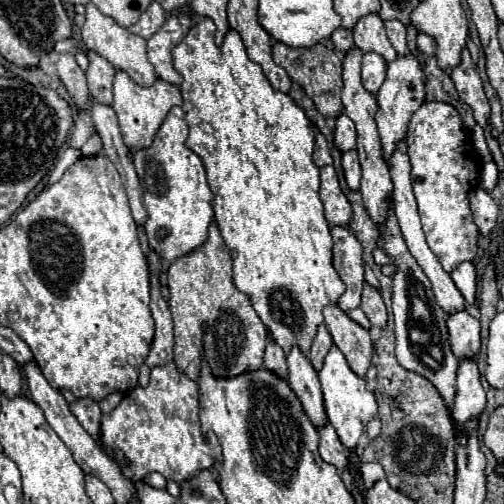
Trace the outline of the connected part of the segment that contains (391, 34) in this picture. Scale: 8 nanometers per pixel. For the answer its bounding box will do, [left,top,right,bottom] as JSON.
[385,21,409,53]

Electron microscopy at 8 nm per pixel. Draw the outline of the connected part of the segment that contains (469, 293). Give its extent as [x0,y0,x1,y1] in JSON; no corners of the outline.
[451,261,477,305]

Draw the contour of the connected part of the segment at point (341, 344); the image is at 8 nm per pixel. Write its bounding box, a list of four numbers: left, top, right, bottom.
[323,305,373,377]

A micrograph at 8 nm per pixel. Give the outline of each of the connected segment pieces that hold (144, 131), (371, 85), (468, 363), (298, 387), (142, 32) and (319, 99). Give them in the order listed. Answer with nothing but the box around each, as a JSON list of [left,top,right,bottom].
[[113,71,183,155],[361,53,385,93],[451,359,487,433],[287,347,327,429],[129,1,167,39],[273,43,343,117]]

